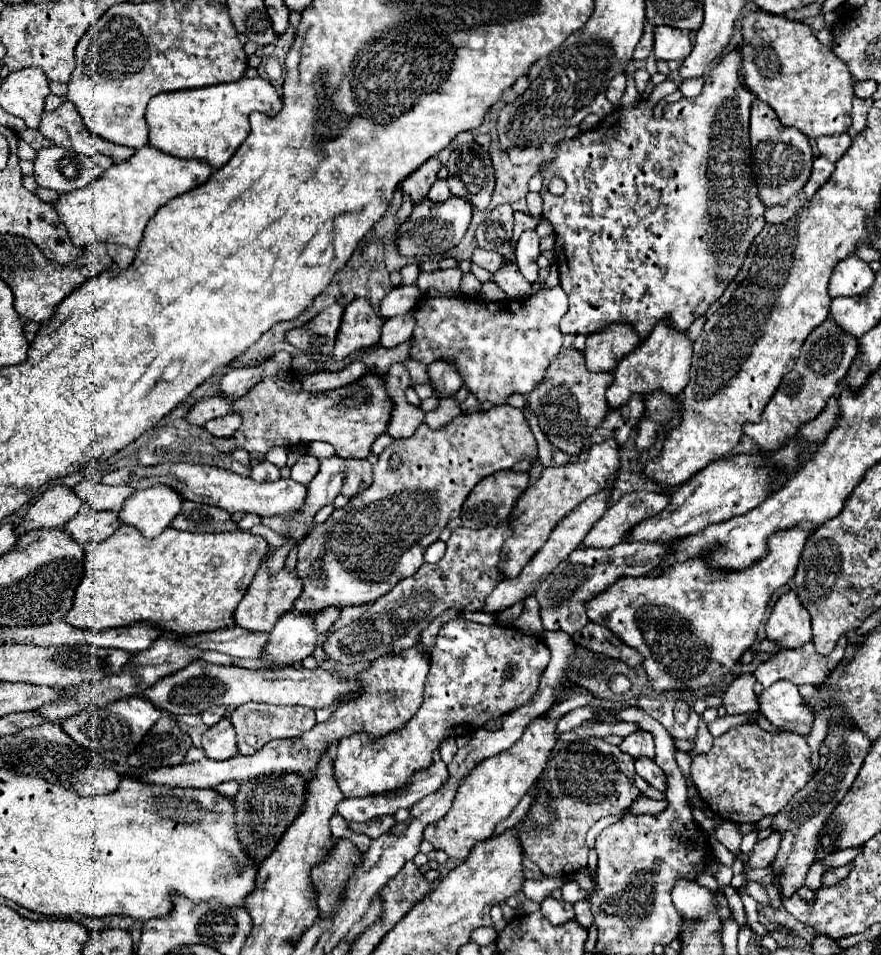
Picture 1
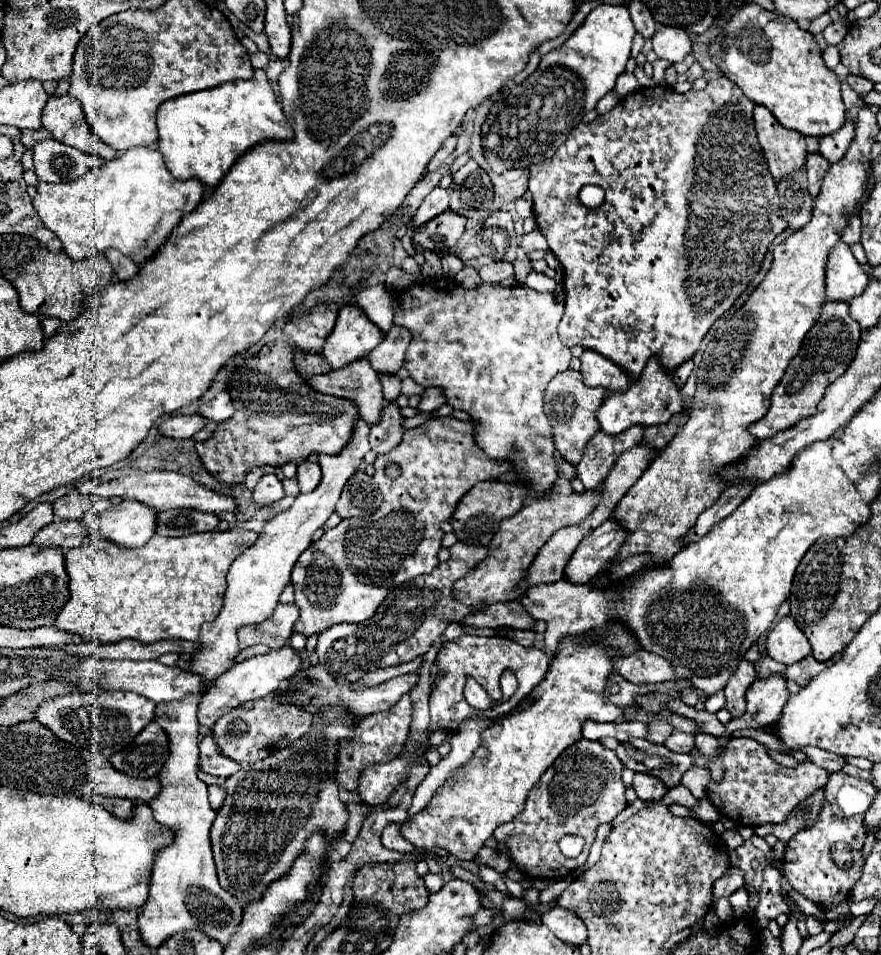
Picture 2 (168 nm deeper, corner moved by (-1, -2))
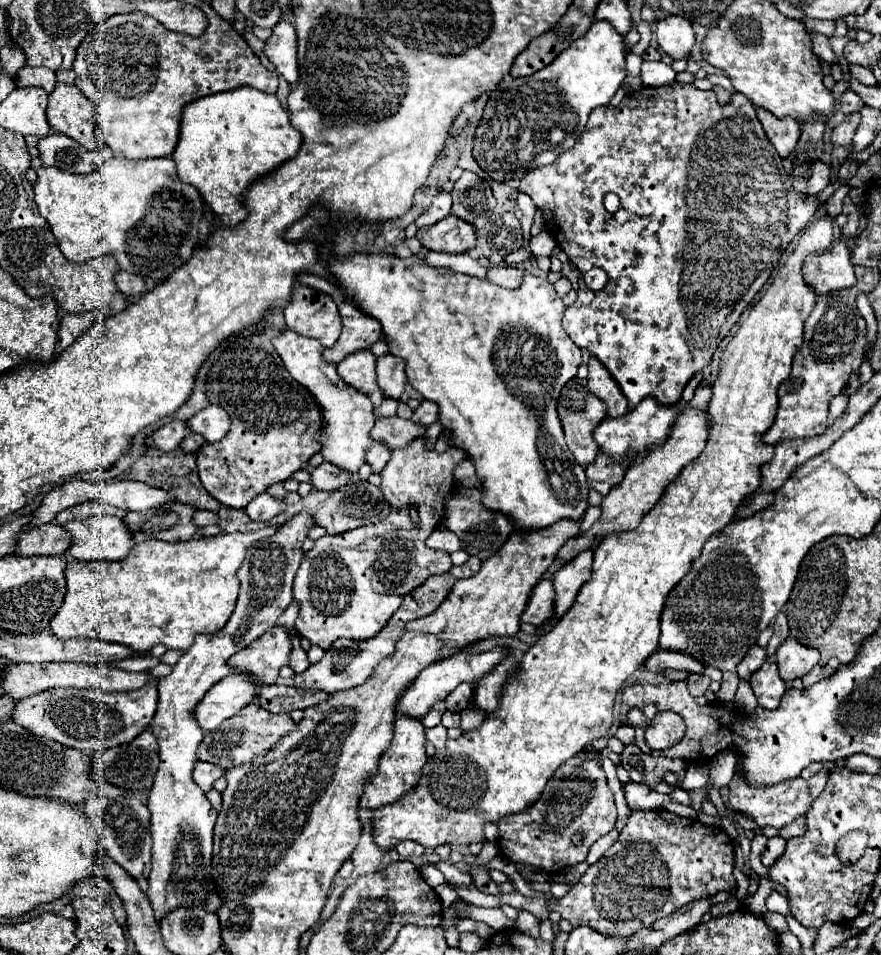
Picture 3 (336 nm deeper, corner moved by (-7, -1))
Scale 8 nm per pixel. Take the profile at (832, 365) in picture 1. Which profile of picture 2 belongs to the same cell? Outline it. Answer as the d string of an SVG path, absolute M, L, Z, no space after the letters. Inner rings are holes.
M826 301L822 317L808 331L798 355L790 361L782 381L776 385L768 413L760 421L752 423L748 427L748 431L756 439L764 441L764 439L770 439L772 435L776 435L778 431L792 427L800 419L814 415L816 405L822 399L826 387L836 377L840 377L846 371L846 367L850 365L850 359L854 359L854 353L858 349L858 341L860 341L860 325L848 315L848 303Z

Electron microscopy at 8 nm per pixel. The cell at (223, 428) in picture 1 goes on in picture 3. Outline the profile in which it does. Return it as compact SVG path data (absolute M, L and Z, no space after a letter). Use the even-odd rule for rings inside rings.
M188 434L184 440L182 440L182 444L180 444L180 448L184 450L184 452L198 452L200 448L202 448L202 444L204 444L204 438L202 436L198 436L198 434Z

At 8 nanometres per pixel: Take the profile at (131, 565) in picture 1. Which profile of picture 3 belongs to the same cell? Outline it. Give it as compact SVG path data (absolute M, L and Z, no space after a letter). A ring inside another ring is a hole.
M258 532L218 534L176 544L148 540L136 544L130 550L128 558L120 562L70 560L66 566L66 596L60 610L50 622L52 634L60 640L100 638L104 642L124 644L134 652L146 652L156 644L162 644L168 650L186 652L188 646L192 646L196 634L214 634L222 630L232 616L240 590L236 570L246 556L246 548L252 546L256 540L260 540Z

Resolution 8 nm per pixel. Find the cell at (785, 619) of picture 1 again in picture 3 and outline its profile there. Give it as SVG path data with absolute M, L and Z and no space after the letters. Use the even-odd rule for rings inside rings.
M786 640L776 652L776 664L782 680L796 680L808 674L820 662L820 654L812 648L798 644L796 640Z

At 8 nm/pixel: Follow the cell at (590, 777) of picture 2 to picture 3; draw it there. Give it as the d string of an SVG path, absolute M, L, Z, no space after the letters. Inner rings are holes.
M580 752L556 770L538 802L520 814L510 814L508 818L500 820L498 846L502 846L502 856L512 862L524 862L552 874L562 874L566 868L586 860L590 846L600 836L608 834L614 824L616 806L614 794L606 782L606 774L598 760L590 758L586 752ZM578 830L584 832L584 842L574 846L570 838Z

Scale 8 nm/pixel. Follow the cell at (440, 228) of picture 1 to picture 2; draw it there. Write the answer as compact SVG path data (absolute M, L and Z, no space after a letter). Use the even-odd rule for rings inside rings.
M448 209L442 215L438 215L438 219L430 219L430 223L418 227L412 235L412 241L428 251L452 249L462 237L464 227L466 219L462 219L462 215L454 215L454 211Z

